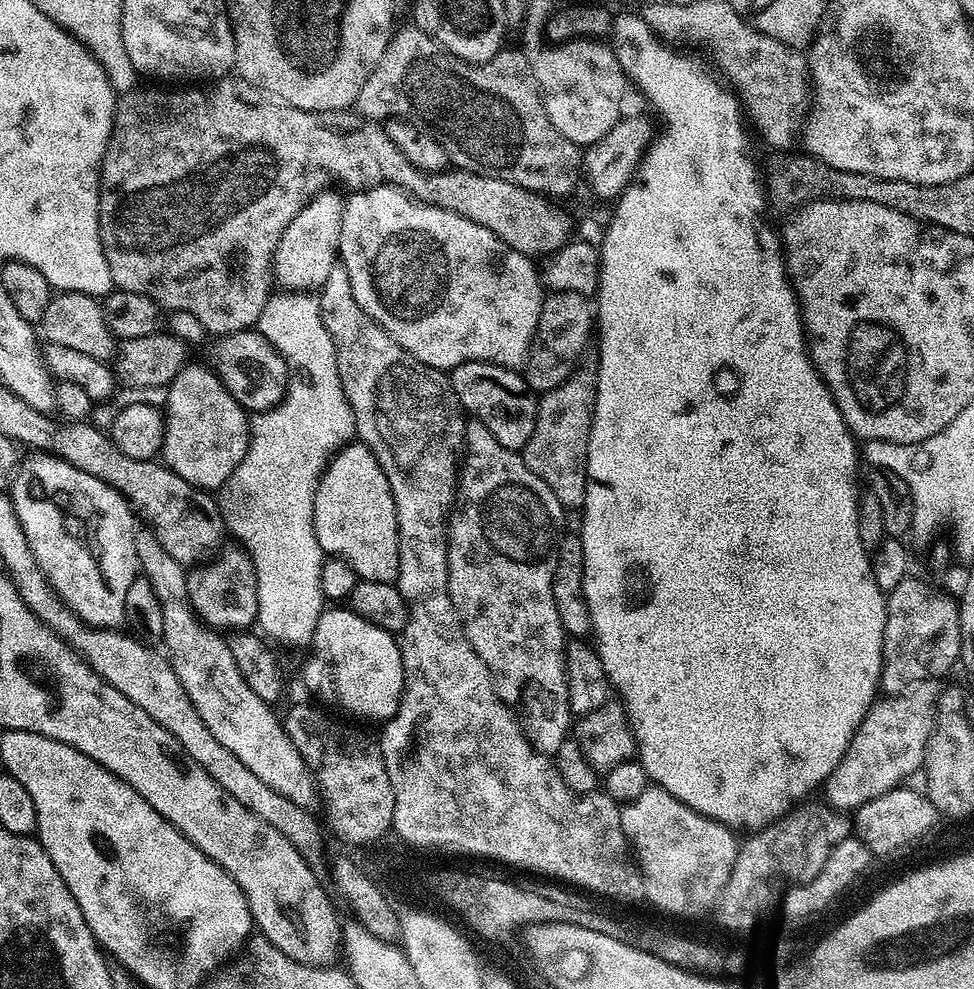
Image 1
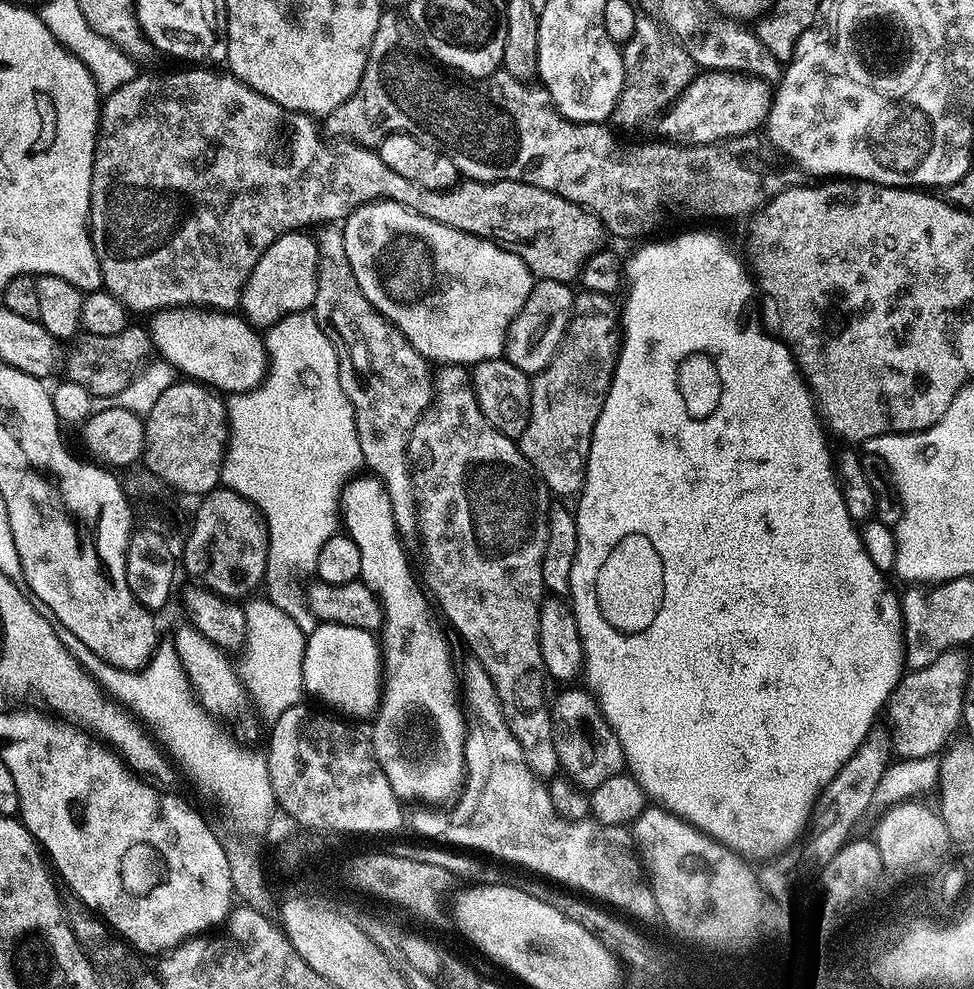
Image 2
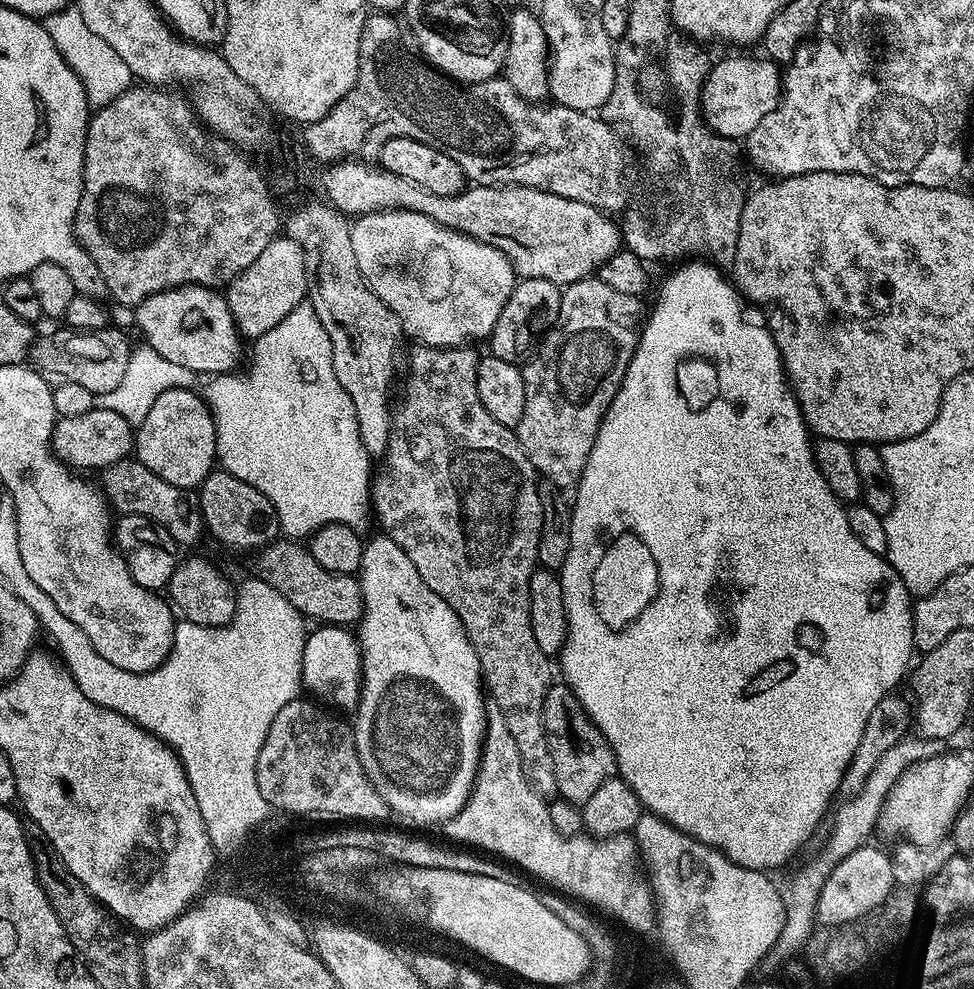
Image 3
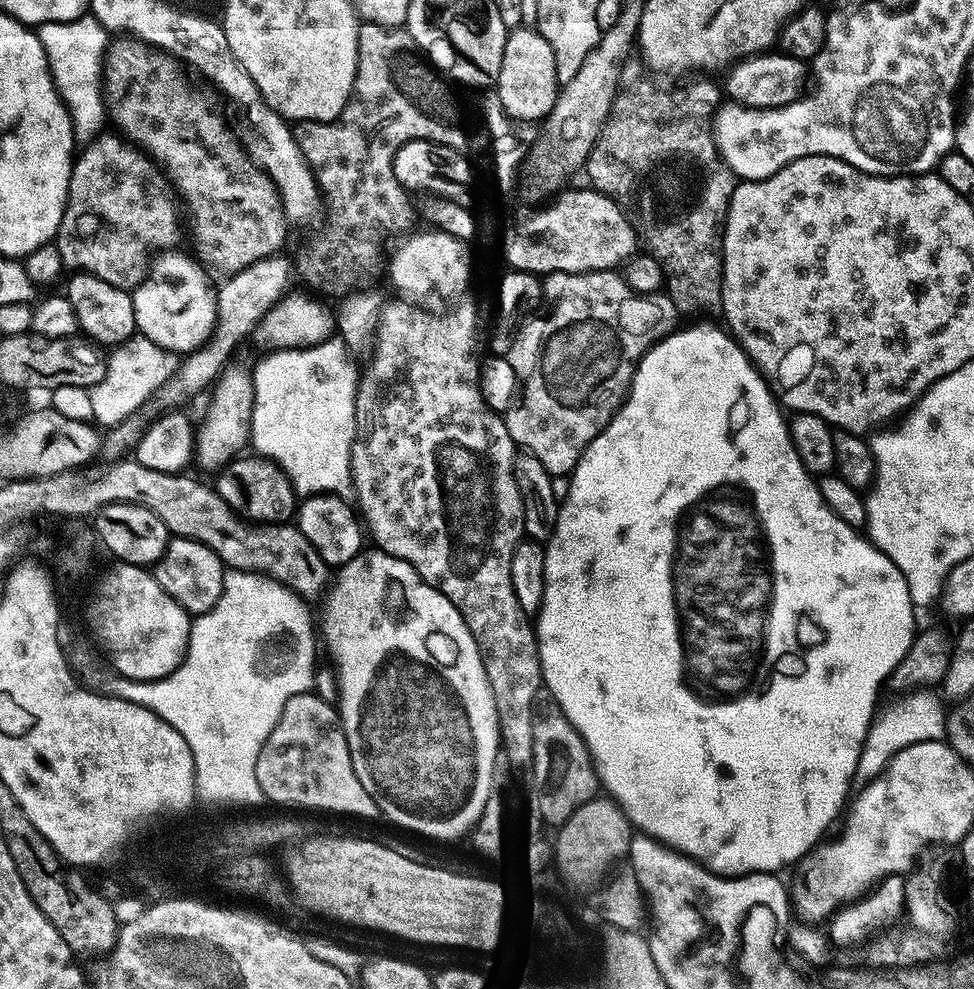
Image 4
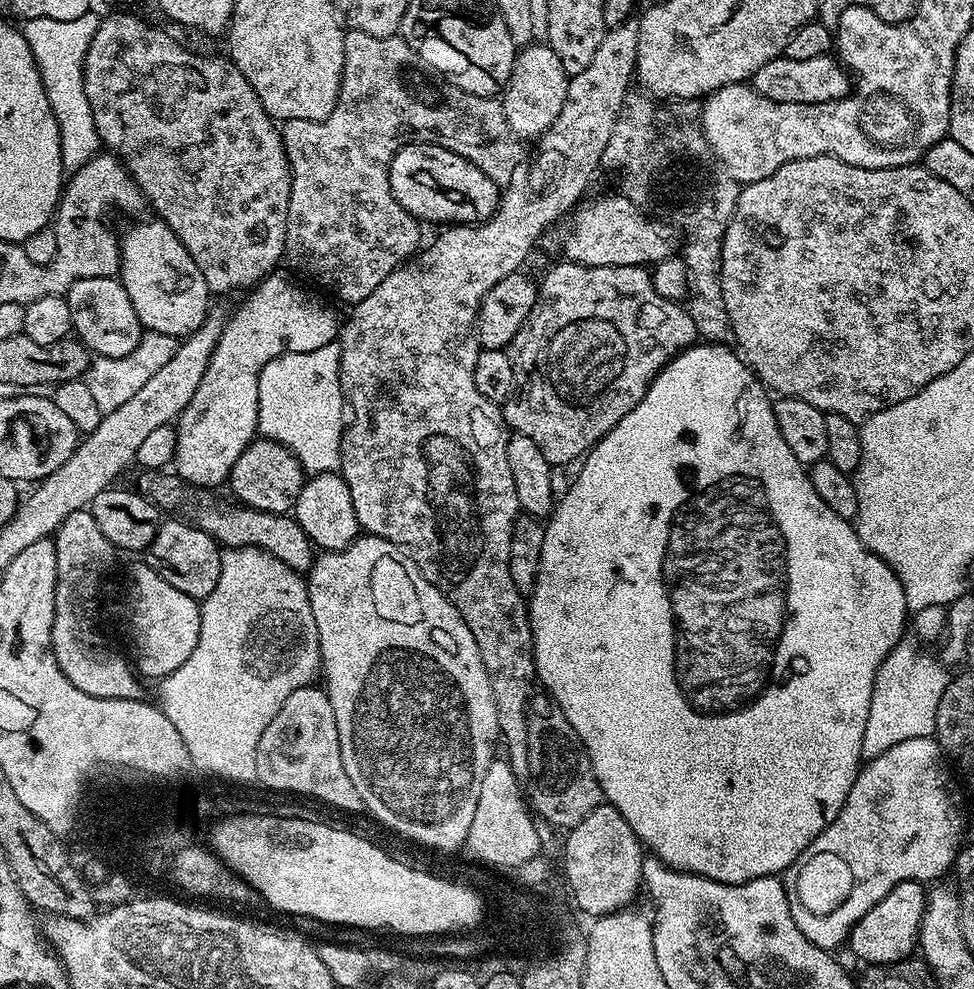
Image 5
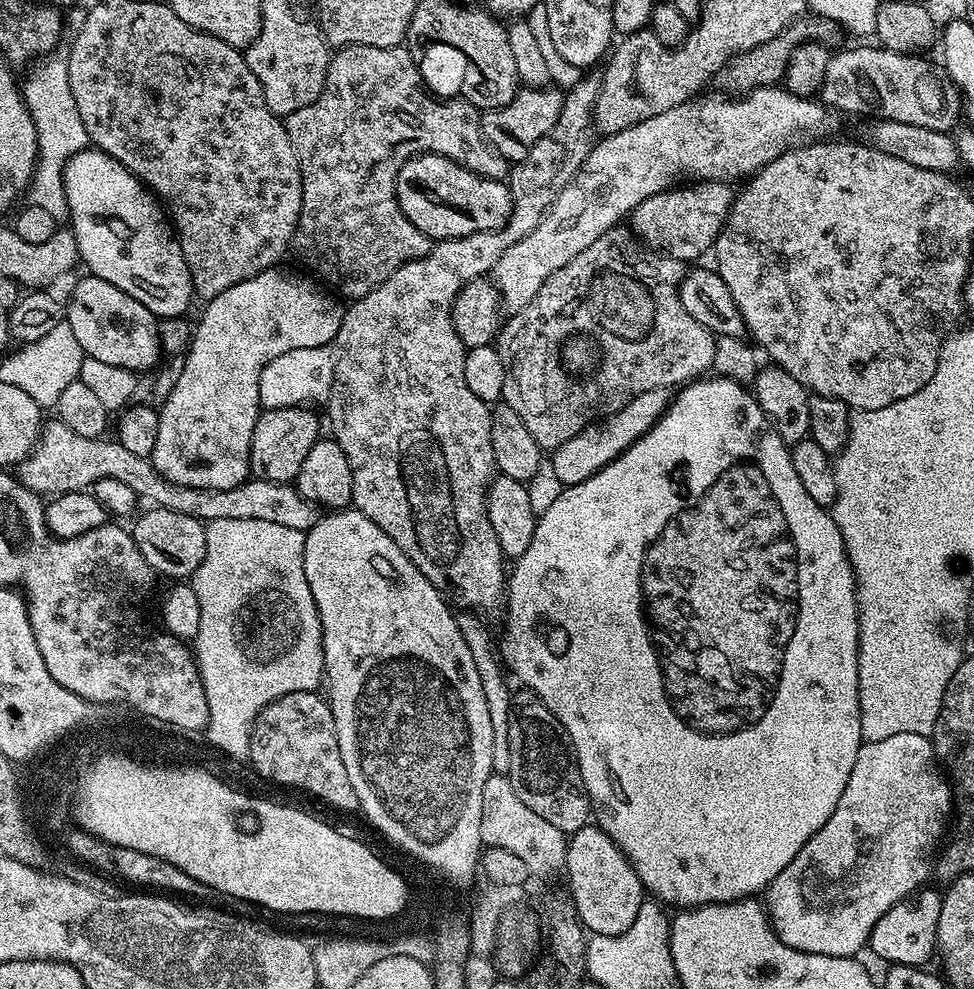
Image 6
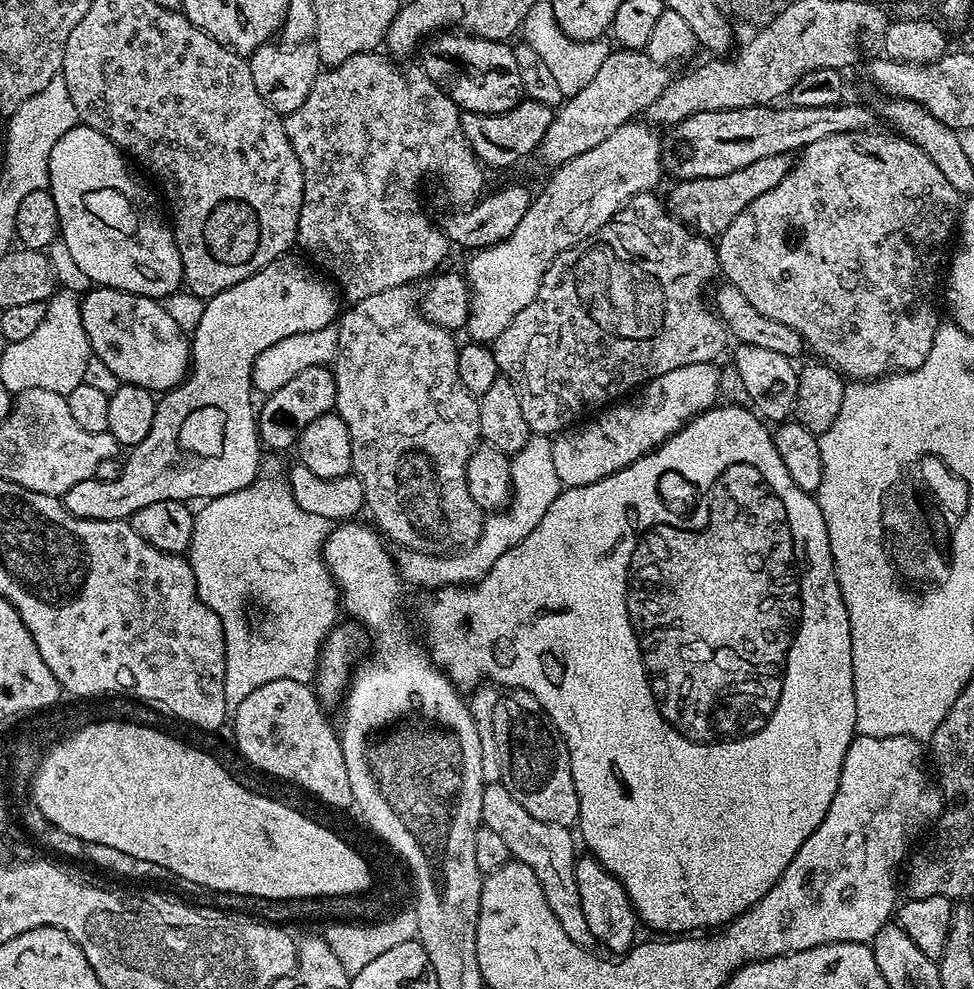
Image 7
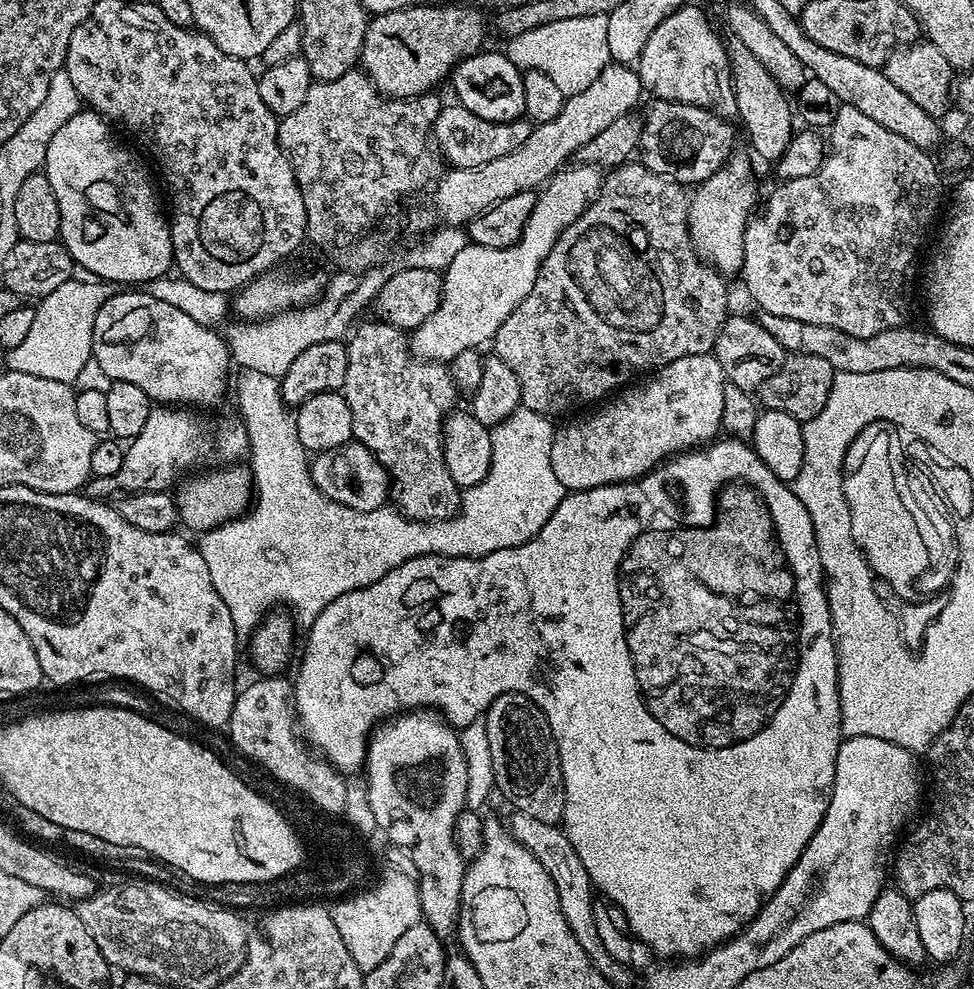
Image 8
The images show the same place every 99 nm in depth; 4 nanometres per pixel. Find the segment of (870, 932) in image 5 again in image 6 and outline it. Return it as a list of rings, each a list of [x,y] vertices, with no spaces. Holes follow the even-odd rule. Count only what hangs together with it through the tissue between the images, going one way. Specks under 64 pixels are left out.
[[[920,890],[911,898],[898,902],[874,922],[874,930],[868,939],[868,948],[880,960],[888,960],[889,965],[923,965],[923,960],[935,957],[938,952],[936,935],[938,934],[938,914],[942,914],[941,893]]]

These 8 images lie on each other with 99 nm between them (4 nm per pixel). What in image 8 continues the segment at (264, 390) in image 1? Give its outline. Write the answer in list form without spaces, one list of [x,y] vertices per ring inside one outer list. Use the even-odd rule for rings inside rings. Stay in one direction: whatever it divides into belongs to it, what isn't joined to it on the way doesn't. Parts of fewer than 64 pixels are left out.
[[[82,110],[74,114],[50,138],[42,171],[50,182],[50,190],[54,190],[54,198],[58,198],[59,239],[75,263],[101,281],[112,281],[117,286],[145,286],[154,279],[167,277],[173,267],[172,229],[143,166],[132,157],[130,149],[116,141],[112,131],[113,125],[99,112]]]

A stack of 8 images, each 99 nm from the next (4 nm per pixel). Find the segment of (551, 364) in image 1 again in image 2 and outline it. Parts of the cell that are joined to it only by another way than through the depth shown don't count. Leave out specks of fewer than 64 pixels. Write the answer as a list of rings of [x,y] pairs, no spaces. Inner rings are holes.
[[[536,280],[530,290],[526,306],[516,316],[508,340],[504,343],[504,356],[518,370],[535,374],[543,372],[556,357],[556,352],[568,333],[568,324],[572,321],[573,308],[577,293],[572,292],[573,285],[563,280]]]

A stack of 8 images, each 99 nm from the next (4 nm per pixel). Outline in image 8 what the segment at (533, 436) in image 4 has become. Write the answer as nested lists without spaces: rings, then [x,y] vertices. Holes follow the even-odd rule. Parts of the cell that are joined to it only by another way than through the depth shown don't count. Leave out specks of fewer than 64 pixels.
[[[629,162],[620,165],[619,168],[611,169],[603,177],[598,195],[573,224],[560,231],[560,236],[552,247],[554,254],[544,260],[540,266],[540,273],[536,279],[539,291],[541,293],[554,291],[555,280],[560,280],[560,296],[540,296],[541,294],[536,292],[526,294],[523,302],[514,309],[510,318],[506,318],[506,322],[502,322],[502,326],[498,326],[496,331],[494,355],[503,364],[510,366],[510,370],[514,370],[514,374],[518,377],[523,407],[549,418],[557,418],[556,416],[570,411],[571,408],[580,408],[583,404],[595,405],[603,401],[609,394],[623,389],[629,381],[641,374],[651,374],[678,358],[690,358],[694,354],[709,354],[715,349],[715,339],[718,338],[719,330],[730,312],[728,288],[724,285],[727,284],[725,277],[721,276],[715,268],[709,268],[692,248],[692,240],[688,236],[689,199],[685,185],[671,180],[668,176],[658,174],[655,167],[649,165],[647,168],[644,164]],[[604,210],[608,210],[608,216],[616,220],[624,218],[624,224],[626,224],[626,216],[640,216],[646,228],[656,228],[654,236],[664,250],[664,254],[660,254],[662,280],[672,280],[672,282],[664,284],[666,296],[662,304],[664,310],[660,314],[660,322],[642,334],[632,334],[632,330],[616,326],[614,322],[608,322],[608,316],[604,314],[604,310],[600,310],[592,302],[588,290],[584,288],[580,278],[572,272],[570,264],[566,262],[572,242],[584,232],[586,224],[598,222],[598,218],[604,218]]]

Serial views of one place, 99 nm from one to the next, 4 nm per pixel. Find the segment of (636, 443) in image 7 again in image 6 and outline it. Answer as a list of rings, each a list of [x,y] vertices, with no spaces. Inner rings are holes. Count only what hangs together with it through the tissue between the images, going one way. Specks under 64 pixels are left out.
[[[669,389],[646,390],[646,394],[638,394],[638,398],[634,398],[622,410],[586,426],[581,432],[574,434],[574,438],[562,442],[562,446],[551,449],[550,462],[554,466],[554,474],[558,474],[558,482],[567,486],[586,482],[586,478],[598,474],[598,470],[614,462],[614,458],[622,455],[635,440],[642,438],[642,434],[649,432],[664,415],[664,409],[669,403]]]

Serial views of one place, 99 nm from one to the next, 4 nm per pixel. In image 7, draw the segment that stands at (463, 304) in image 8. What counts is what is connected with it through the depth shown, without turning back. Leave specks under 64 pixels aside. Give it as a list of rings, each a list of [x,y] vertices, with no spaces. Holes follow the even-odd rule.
[[[633,122],[631,124],[623,124],[618,130],[614,130],[614,134],[610,134],[610,138],[606,138],[606,142],[598,142],[598,146],[594,146],[594,150],[586,150],[586,154],[578,154],[578,158],[570,158],[565,164],[559,165],[555,169],[556,172],[544,184],[544,193],[537,195],[533,199],[532,204],[526,210],[526,218],[522,218],[522,222],[518,222],[518,230],[514,230],[514,234],[510,234],[510,238],[506,238],[500,244],[495,244],[489,248],[481,248],[475,253],[476,256],[468,264],[468,272],[466,271],[466,281],[470,293],[470,311],[468,313],[468,322],[466,332],[469,332],[471,339],[476,342],[491,342],[498,338],[498,334],[502,334],[502,330],[506,330],[506,326],[510,326],[510,322],[514,322],[514,318],[518,314],[522,314],[522,310],[526,310],[526,306],[530,306],[536,301],[538,294],[538,286],[542,282],[542,278],[546,274],[546,270],[554,262],[554,258],[558,254],[567,252],[569,248],[579,245],[580,241],[586,239],[587,236],[593,236],[598,229],[611,220],[615,212],[619,212],[632,197],[637,196],[640,192],[652,192],[655,184],[662,177],[662,169],[660,167],[660,141],[659,135],[655,136],[653,129],[644,122]]]

